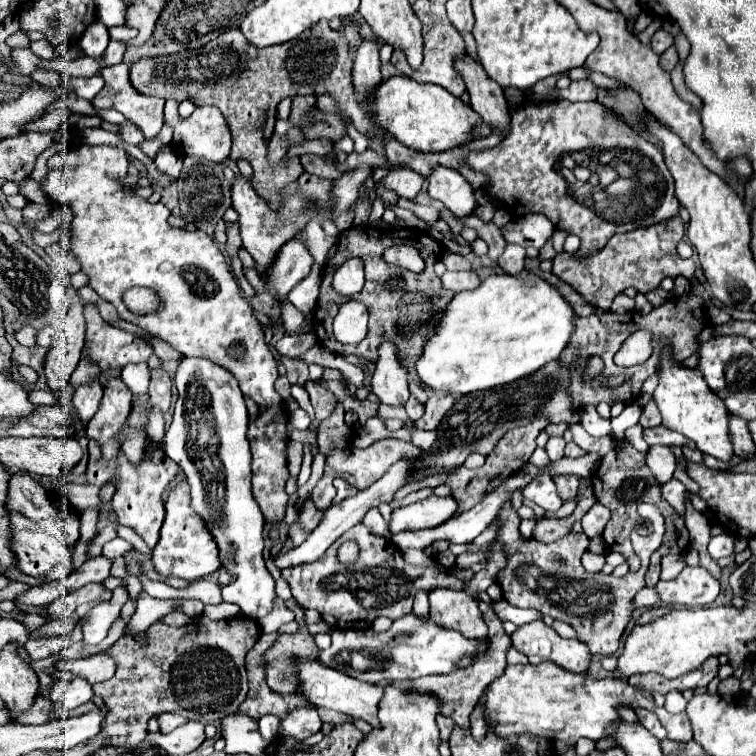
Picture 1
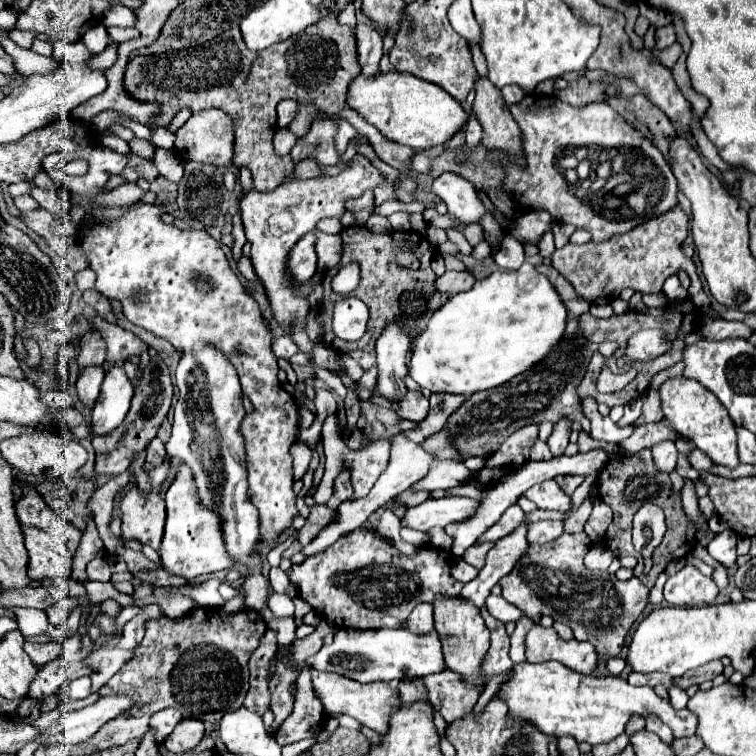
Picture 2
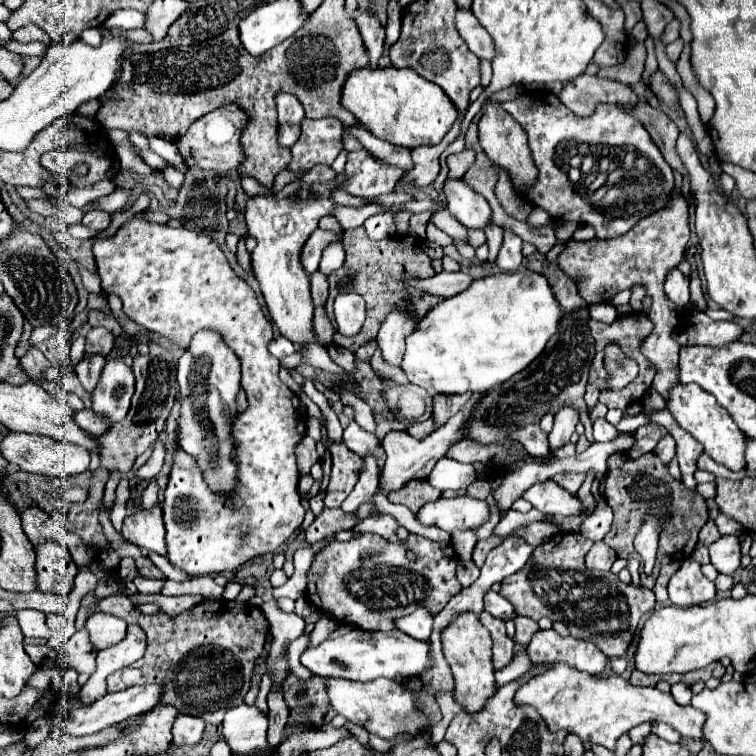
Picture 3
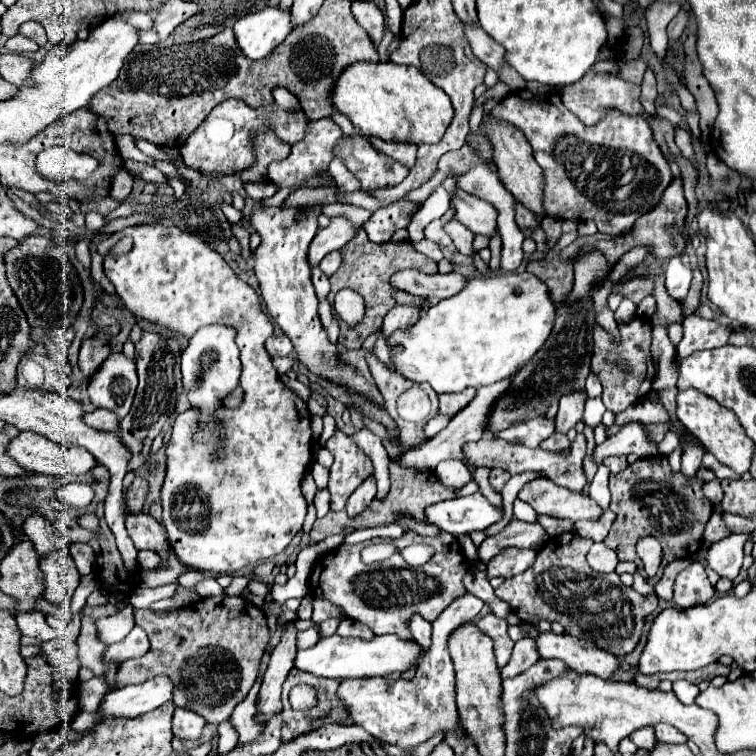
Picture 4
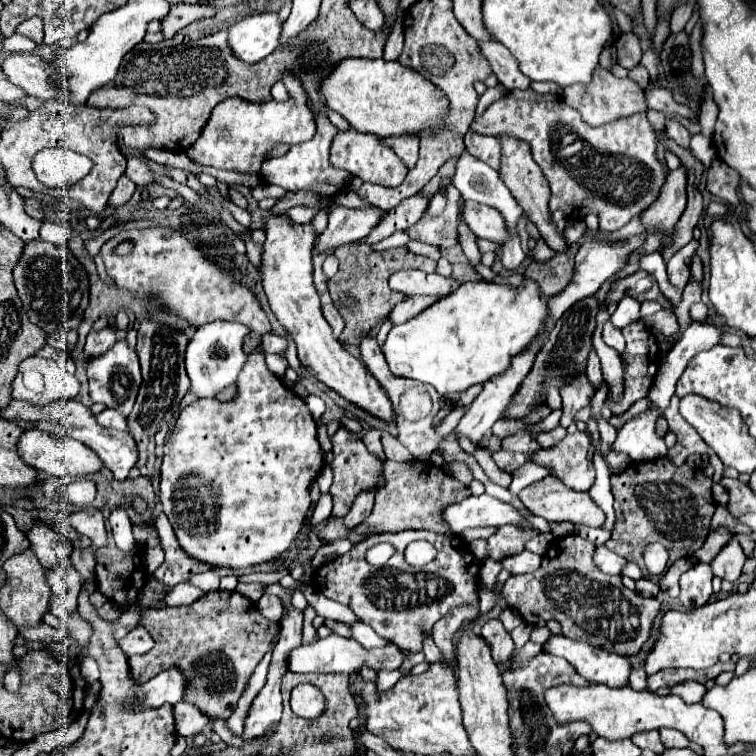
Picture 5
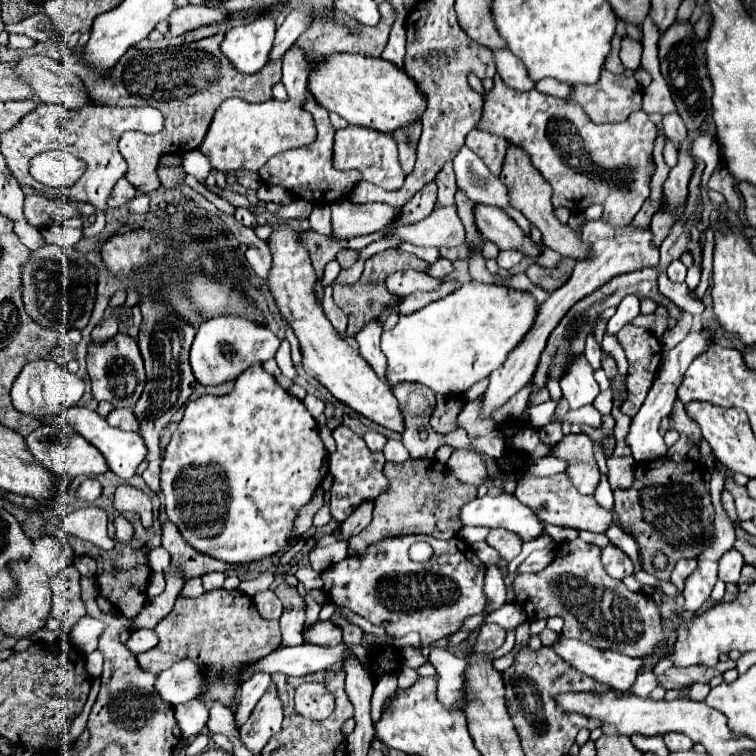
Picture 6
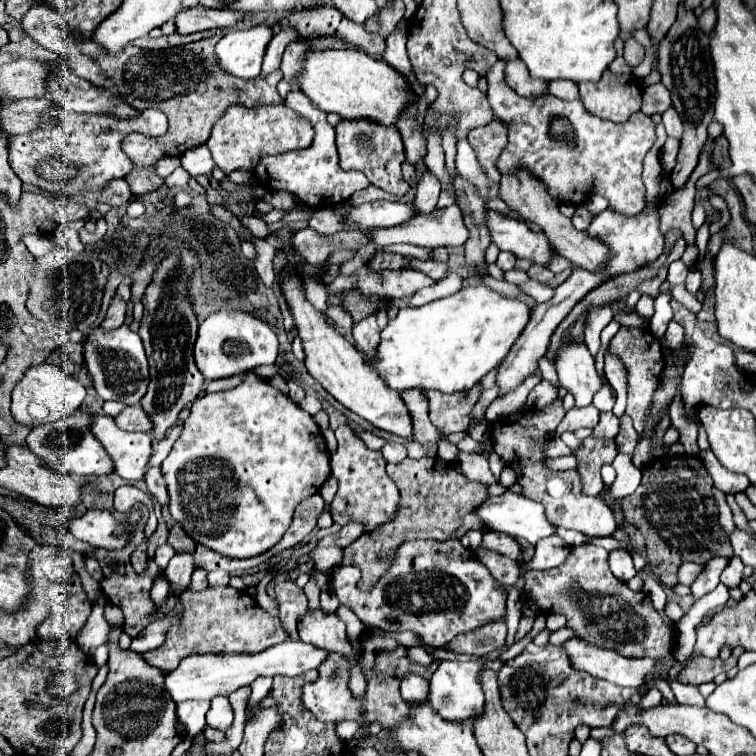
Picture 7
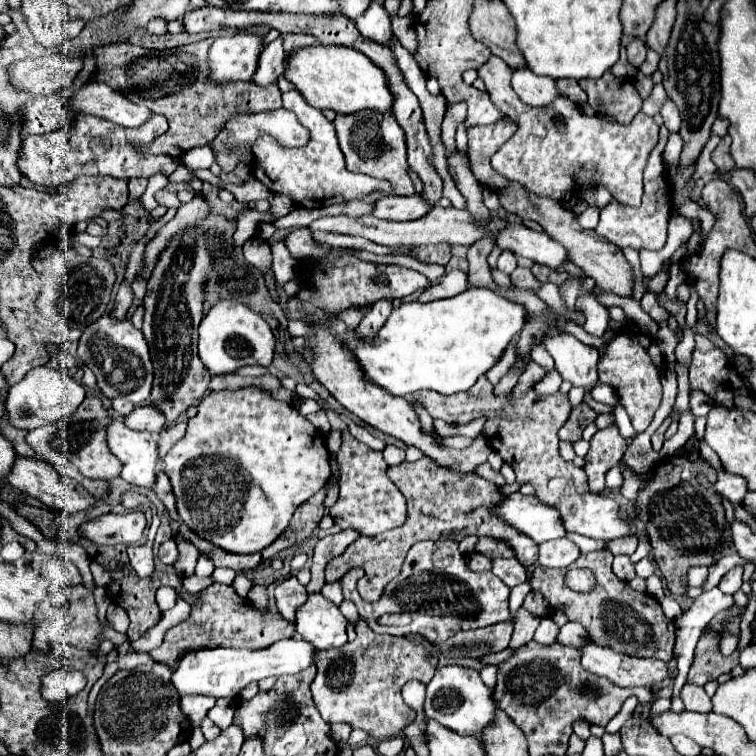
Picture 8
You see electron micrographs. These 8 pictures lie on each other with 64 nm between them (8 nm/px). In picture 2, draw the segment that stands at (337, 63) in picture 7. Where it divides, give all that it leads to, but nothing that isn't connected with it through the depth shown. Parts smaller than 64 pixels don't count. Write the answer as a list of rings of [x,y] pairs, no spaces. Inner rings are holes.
[[[378,72],[372,78],[356,76],[352,86],[348,86],[348,106],[364,116],[368,124],[376,126],[390,142],[414,150],[446,144],[468,120],[468,114],[446,90],[404,72]]]

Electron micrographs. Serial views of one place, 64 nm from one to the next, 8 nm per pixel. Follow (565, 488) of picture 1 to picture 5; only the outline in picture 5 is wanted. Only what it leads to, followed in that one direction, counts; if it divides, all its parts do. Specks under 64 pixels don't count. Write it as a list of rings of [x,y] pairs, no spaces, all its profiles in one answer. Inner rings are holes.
[[[586,432],[566,434],[556,446],[548,450],[540,450],[532,456],[534,462],[550,466],[552,474],[558,476],[568,488],[578,492],[588,492],[594,484],[596,472],[588,460],[590,436]],[[508,450],[490,452],[490,456],[498,464],[498,468],[502,468],[506,472],[514,472],[516,468],[520,468],[526,462],[526,456],[524,454],[514,454],[514,452],[508,452]]]

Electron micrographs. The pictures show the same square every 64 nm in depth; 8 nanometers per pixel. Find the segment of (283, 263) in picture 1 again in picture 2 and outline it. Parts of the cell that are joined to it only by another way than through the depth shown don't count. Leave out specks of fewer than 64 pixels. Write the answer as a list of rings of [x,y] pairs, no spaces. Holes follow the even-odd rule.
[[[308,232],[290,252],[288,258],[288,270],[292,270],[290,274],[294,276],[294,282],[304,284],[308,282],[314,272],[316,272],[316,236],[312,232]]]

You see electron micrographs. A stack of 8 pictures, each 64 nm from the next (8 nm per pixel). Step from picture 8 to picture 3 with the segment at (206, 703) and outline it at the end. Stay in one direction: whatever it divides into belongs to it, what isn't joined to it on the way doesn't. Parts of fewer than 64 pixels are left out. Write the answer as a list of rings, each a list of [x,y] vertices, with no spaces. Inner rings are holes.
[[[178,712],[174,728],[172,728],[172,736],[174,736],[172,744],[174,746],[182,746],[182,744],[194,746],[194,744],[200,742],[202,732],[204,732],[204,720],[192,718],[188,714],[180,714]]]

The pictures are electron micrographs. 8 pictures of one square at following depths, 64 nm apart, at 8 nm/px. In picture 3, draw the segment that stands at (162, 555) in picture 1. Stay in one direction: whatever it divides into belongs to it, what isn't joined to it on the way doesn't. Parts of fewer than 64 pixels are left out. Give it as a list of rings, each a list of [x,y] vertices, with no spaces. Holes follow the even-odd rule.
[[[132,218],[126,224],[122,224],[114,236],[98,240],[92,246],[92,252],[96,256],[102,290],[106,294],[120,296],[124,312],[130,320],[184,348],[190,344],[190,338],[198,330],[202,328],[218,330],[224,334],[226,344],[238,354],[242,364],[242,388],[246,390],[248,396],[248,408],[240,412],[232,422],[234,424],[232,456],[238,466],[236,476],[238,486],[232,494],[214,492],[204,482],[204,474],[196,458],[180,450],[180,446],[174,442],[174,464],[170,470],[170,480],[164,490],[164,502],[162,502],[168,560],[172,562],[172,566],[182,568],[192,576],[208,576],[208,574],[234,572],[242,564],[254,560],[256,556],[274,554],[300,528],[306,514],[306,508],[302,506],[298,494],[300,472],[296,462],[296,448],[306,436],[308,412],[302,406],[300,398],[292,390],[286,390],[278,378],[280,362],[272,358],[266,348],[268,342],[272,340],[272,322],[264,316],[254,290],[240,276],[236,276],[226,256],[210,236],[186,228],[170,228],[166,224],[150,224],[146,220]]]

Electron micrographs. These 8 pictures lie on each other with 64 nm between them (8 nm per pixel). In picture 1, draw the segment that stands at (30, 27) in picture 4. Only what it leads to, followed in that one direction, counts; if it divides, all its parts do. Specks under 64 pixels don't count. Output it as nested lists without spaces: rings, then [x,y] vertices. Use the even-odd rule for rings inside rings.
[[[18,30],[18,32],[14,32],[14,34],[10,34],[10,36],[6,38],[6,44],[8,44],[10,48],[28,48],[30,38],[28,38],[26,32]]]

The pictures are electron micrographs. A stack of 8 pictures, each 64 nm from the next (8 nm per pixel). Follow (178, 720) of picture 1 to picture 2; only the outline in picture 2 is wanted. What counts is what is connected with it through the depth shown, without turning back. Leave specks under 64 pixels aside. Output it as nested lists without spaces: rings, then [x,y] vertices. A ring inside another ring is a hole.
[[[172,708],[160,710],[160,712],[150,720],[150,728],[154,730],[154,740],[156,740],[158,746],[164,742],[164,738],[168,738],[168,734],[172,734],[174,726],[178,724],[178,720],[180,720],[178,710],[172,710]]]

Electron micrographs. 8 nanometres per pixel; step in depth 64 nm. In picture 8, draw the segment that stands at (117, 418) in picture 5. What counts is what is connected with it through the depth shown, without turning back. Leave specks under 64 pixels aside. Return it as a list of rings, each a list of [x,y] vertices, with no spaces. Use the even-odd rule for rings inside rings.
[[[138,406],[132,410],[130,416],[126,416],[126,426],[132,426],[134,430],[148,430],[152,434],[160,434],[166,428],[166,418],[160,414],[160,410],[152,406]]]

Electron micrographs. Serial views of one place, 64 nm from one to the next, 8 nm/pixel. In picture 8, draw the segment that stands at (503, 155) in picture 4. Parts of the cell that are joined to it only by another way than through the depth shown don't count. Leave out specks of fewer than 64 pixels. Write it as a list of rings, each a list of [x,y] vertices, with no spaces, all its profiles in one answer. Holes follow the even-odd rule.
[[[512,182],[508,188],[500,190],[498,198],[500,198],[500,204],[506,212],[512,212],[522,220],[526,220],[526,218],[536,220],[550,238],[554,238],[556,242],[562,242],[562,246],[568,250],[570,260],[576,266],[580,266],[586,276],[594,278],[598,288],[602,288],[604,292],[618,294],[618,296],[632,296],[634,294],[636,274],[634,274],[632,266],[628,264],[628,260],[624,258],[624,254],[616,246],[612,246],[612,242],[608,242],[606,238],[600,238],[594,230],[580,228],[580,224],[576,220],[576,214],[572,210],[566,210],[556,200],[538,198],[534,194],[528,194],[518,182]]]

